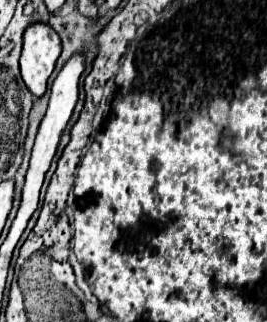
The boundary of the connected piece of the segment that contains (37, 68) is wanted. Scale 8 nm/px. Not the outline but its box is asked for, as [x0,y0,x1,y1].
[21,23,61,97]

